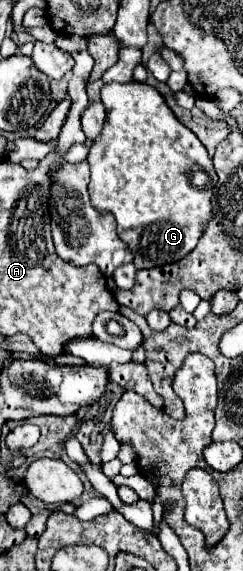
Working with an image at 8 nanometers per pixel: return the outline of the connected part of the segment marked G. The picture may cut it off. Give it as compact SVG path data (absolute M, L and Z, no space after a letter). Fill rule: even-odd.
M141 82L105 84L101 88L101 100L107 110L107 120L87 154L91 204L97 212L111 212L115 216L117 234L129 244L137 270L177 262L197 246L205 224L211 220L211 184L197 188L191 182L197 170L207 172L209 180L217 180L211 158L199 138L175 118L163 96L153 86Z

